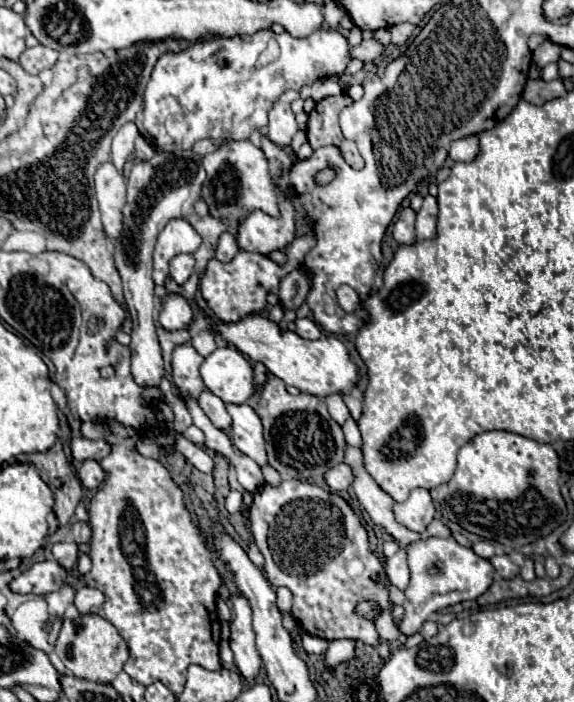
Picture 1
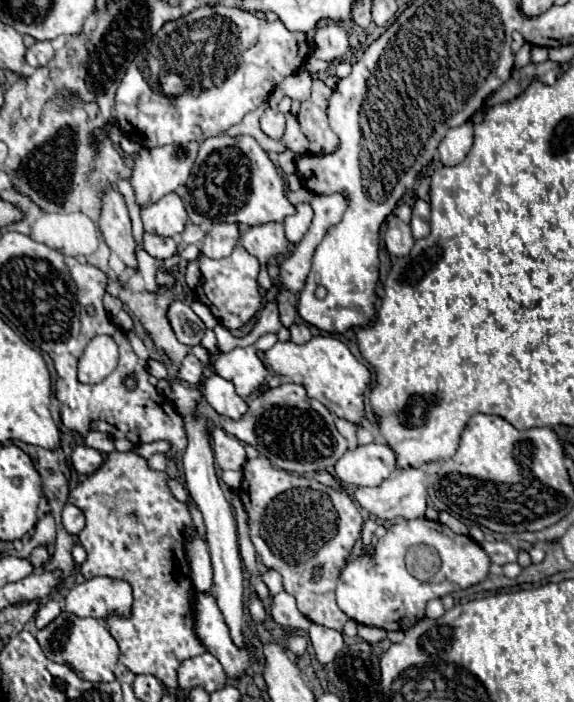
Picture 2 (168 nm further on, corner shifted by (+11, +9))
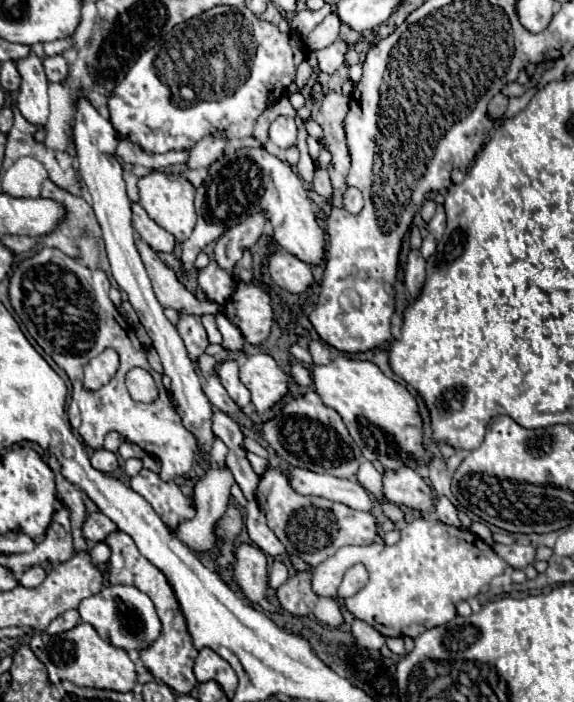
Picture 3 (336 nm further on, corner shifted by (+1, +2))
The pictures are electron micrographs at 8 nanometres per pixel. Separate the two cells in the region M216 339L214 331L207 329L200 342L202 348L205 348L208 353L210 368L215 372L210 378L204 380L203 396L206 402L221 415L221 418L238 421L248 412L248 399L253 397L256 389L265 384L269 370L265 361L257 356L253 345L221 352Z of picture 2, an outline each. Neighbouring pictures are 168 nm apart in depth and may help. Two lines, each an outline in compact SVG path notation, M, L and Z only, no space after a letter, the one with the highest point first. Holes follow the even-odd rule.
M207 329L200 342L208 353L210 368L231 383L240 397L250 399L255 390L265 384L266 376L269 374L265 361L257 356L253 345L221 352L216 339L214 331Z
M215 373L204 380L203 396L221 418L238 421L248 412L248 400L240 397L231 383Z

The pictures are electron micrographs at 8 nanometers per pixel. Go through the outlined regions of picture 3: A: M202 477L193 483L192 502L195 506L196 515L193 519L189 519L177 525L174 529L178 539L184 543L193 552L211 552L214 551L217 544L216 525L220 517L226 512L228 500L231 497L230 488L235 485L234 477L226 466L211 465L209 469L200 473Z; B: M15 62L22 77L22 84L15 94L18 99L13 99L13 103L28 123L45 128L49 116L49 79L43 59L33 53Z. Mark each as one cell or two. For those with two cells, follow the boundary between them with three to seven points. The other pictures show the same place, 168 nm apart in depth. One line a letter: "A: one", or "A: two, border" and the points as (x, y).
A: one
B: one

